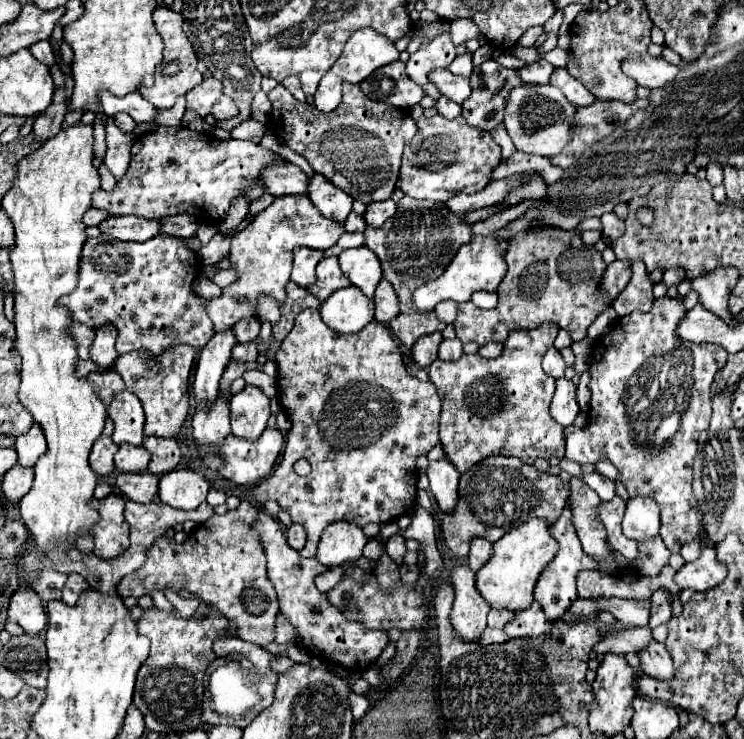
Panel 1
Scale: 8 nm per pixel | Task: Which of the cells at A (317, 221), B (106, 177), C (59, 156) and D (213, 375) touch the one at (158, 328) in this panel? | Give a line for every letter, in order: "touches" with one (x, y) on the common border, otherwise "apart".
A: touches (210, 317)
B: apart
C: touches (78, 268)
D: touches (207, 342)

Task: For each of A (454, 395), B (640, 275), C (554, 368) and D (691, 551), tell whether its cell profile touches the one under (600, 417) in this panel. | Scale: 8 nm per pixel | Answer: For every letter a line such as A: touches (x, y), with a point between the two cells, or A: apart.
A: touches (564, 442)
B: touches (640, 311)
C: apart
D: touches (687, 542)

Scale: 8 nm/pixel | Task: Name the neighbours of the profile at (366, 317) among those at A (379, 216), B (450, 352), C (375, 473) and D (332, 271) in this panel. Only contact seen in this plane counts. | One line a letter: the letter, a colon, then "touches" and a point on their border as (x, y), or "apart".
A: apart
B: apart
C: touches (336, 330)
D: touches (336, 290)

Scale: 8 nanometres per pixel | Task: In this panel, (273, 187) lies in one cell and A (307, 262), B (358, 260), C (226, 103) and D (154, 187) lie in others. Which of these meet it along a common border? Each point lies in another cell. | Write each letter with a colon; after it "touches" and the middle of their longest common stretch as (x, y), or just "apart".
A: apart
B: apart
C: apart
D: touches (260, 171)

